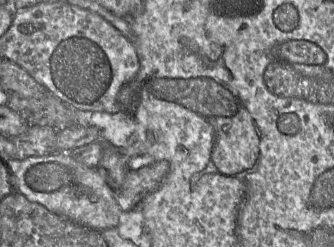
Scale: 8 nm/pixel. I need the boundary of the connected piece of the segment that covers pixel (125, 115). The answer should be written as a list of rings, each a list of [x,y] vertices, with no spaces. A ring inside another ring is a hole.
[[[127,111],[89,112],[91,114],[89,124],[99,129],[101,141],[118,149],[123,149],[126,146],[129,136],[137,128],[136,119]]]

